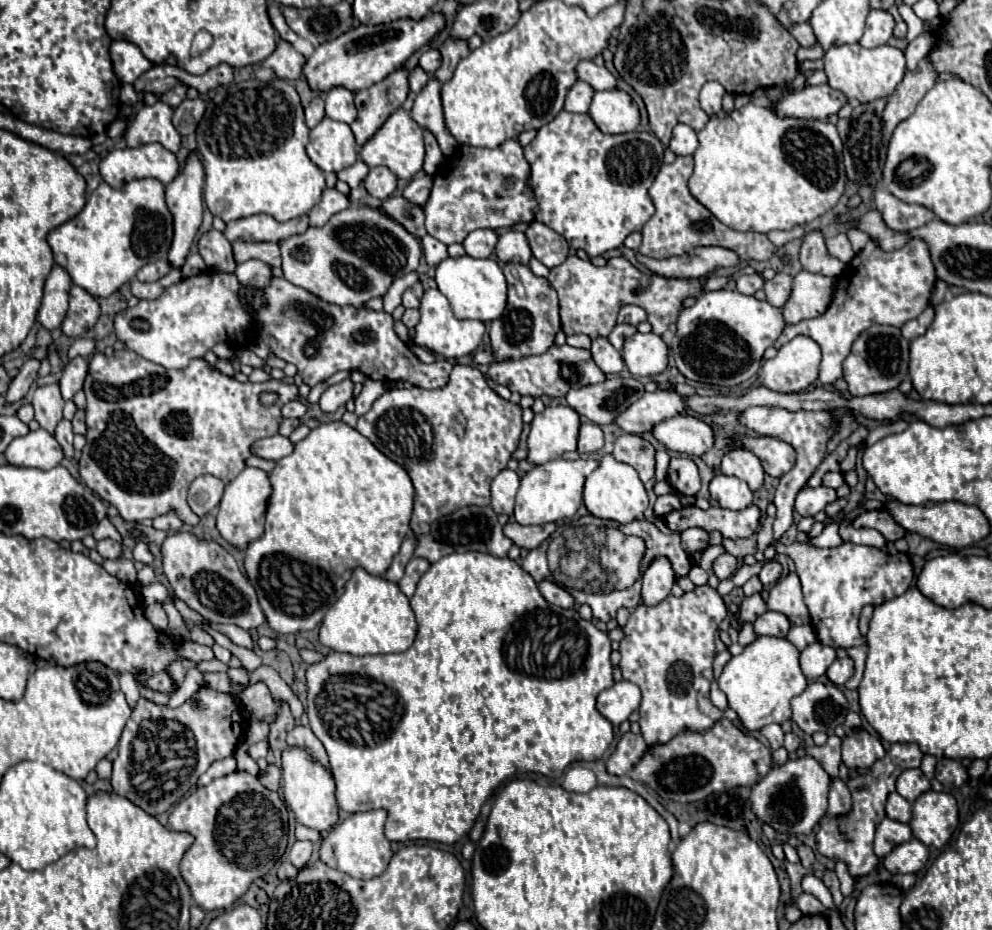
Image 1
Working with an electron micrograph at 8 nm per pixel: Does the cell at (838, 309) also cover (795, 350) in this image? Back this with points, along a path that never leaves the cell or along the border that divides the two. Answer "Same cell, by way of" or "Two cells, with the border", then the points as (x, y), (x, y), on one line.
Two cells, with the border (778, 349), (797, 336), (808, 336), (817, 342), (822, 352), (818, 380)

